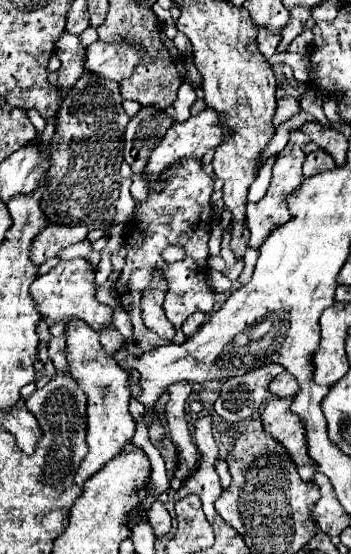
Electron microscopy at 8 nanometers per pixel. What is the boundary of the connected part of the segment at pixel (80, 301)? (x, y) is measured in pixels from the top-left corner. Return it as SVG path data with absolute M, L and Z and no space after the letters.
M69 260L69 262L59 262L55 268L51 268L47 274L39 276L31 288L31 298L37 304L37 310L41 312L43 318L49 318L53 322L59 320L71 320L71 318L79 318L83 320L87 326L91 326L101 340L103 350L107 352L107 356L113 356L117 350L123 348L125 338L119 334L119 330L113 324L113 308L111 306L101 306L95 298L95 270L83 260Z

